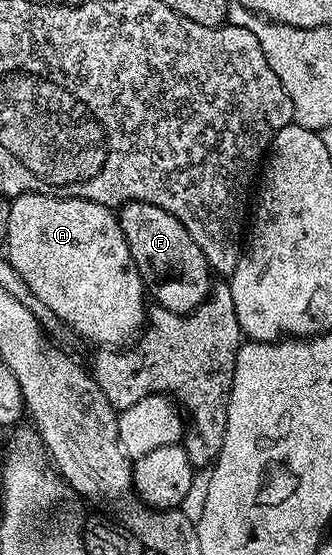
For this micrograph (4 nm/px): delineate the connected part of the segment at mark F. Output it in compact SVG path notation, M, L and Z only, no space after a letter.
M144 202L123 203L118 207L117 217L125 244L129 246L129 256L133 258L146 293L155 297L154 305L178 314L197 309L211 292L213 271L201 248L197 248L197 240L185 232L181 220L165 212L165 208Z

